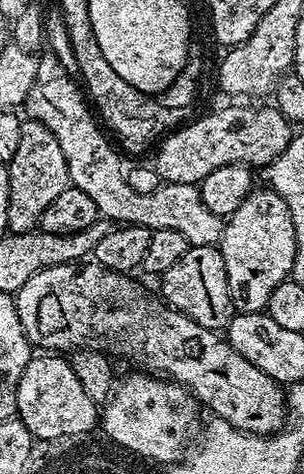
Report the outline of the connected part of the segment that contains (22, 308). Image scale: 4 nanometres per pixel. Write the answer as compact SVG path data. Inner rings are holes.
M75 263L48 267L16 294L16 304L20 323L24 327L26 337L31 346L42 351L73 351L76 349L98 349L111 358L123 357L134 364L133 368L151 375L164 377L178 382L189 389L203 406L211 409L213 416L219 421L227 421L233 429L241 433L252 433L255 437L265 437L278 433L288 421L288 397L283 386L273 381L260 367L255 367L230 346L215 330L200 327L183 313L177 313L165 301L146 293L146 289L133 276L108 271L97 263Z

